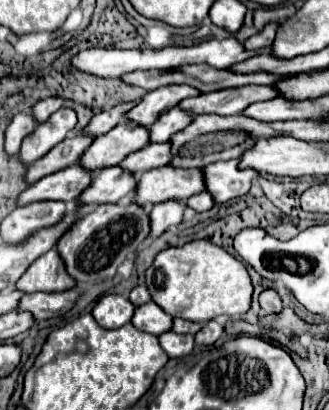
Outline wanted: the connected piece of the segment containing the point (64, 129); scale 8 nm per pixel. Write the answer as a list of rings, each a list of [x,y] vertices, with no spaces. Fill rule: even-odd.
[[[70,108],[58,110],[54,116],[50,116],[42,126],[38,126],[28,138],[22,140],[18,158],[24,164],[30,164],[38,158],[42,158],[48,150],[52,150],[58,142],[62,142],[70,130],[76,126],[76,112]]]

